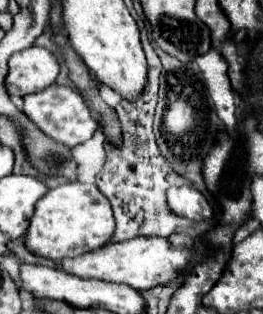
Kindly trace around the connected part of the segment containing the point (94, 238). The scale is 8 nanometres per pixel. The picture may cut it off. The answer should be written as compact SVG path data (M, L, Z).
M70 182L52 188L44 198L38 200L36 212L26 232L26 246L36 256L58 262L66 256L74 258L108 244L114 234L114 228L116 222L108 198L94 184Z

